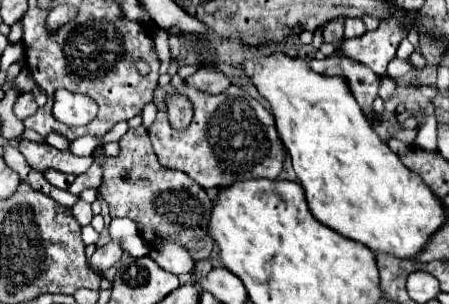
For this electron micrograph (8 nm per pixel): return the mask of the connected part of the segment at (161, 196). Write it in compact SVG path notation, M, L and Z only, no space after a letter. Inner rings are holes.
M129 128L127 134L119 140L119 146L119 156L105 156L101 148L93 152L93 160L103 168L103 182L97 192L109 204L109 214L113 218L131 218L137 224L139 236L149 248L175 242L185 246L195 262L209 258L213 240L207 234L207 224L213 202L209 200L205 190L183 172L165 168L159 164L159 160L153 158L151 140L145 128Z

